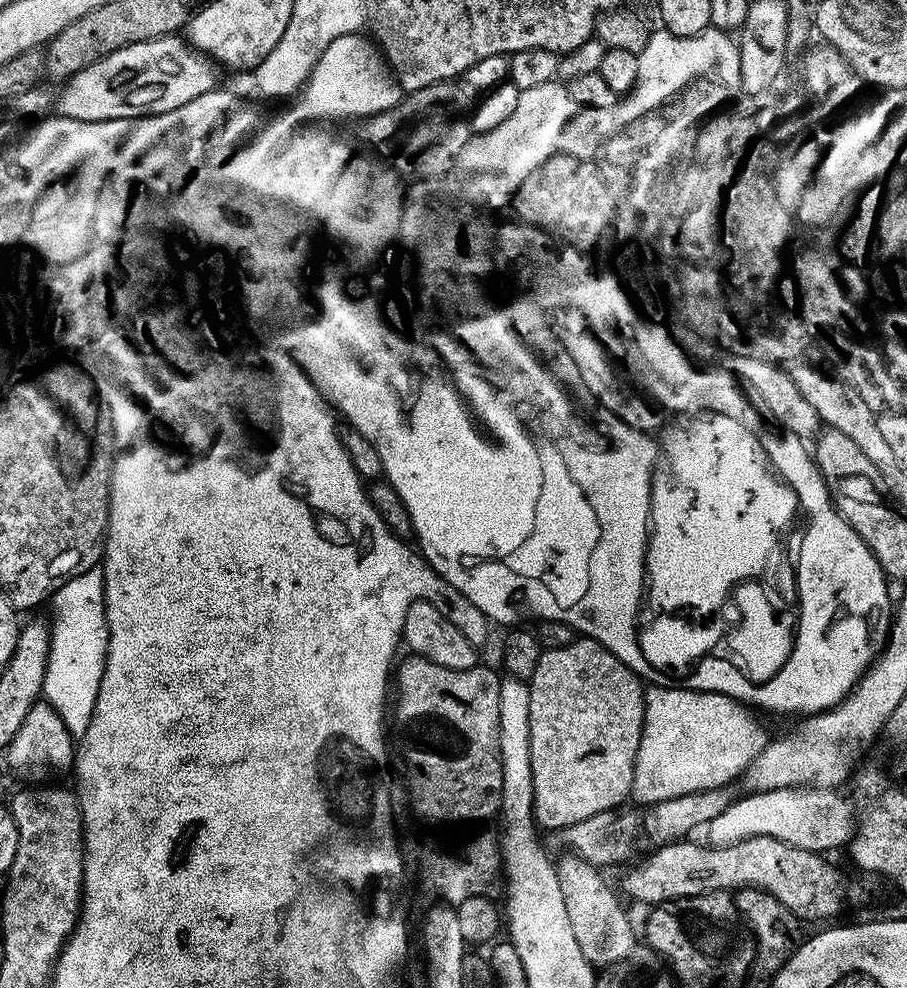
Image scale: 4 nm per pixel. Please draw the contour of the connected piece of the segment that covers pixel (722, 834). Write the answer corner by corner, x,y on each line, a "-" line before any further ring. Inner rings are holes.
784,788
774,792
748,794
742,800
735,799
723,811
717,813
707,825
709,845
733,844
755,836
773,836
790,846
805,848
811,852
827,853
827,848
844,845
854,832
854,808
832,790
797,790

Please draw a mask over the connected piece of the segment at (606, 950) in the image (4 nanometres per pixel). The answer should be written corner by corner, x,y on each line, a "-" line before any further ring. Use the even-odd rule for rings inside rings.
572,854
569,857
568,862
559,863
558,871
560,874
560,889
566,902
566,914
570,914
570,926
574,929
574,938
578,938
578,946
582,946
582,954
589,964
593,966
617,964
619,960
624,960
625,957
631,955
637,947
636,936
632,933
634,925
629,920
625,907
622,904
620,906
621,897
618,892
618,897
616,897
615,890
608,885
607,878
600,873
603,871
597,865
582,859
578,855

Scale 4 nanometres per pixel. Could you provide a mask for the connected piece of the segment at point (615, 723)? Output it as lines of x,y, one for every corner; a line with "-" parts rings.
578,638
578,646
570,650
560,652
554,646
554,654
549,654
547,650
541,651
538,662
538,674
533,674
531,680
527,681
528,690
534,690
530,694
530,766
532,767
532,781
534,782
534,820
541,829
544,828
564,828
571,829
573,824
580,824
583,820
592,820
596,816
608,814
611,808
616,808
625,799
632,795
632,778
634,776
634,766
636,765
636,755
640,745
640,735
644,725
644,693
645,685
641,677
630,671
624,663
610,650
603,648
597,640

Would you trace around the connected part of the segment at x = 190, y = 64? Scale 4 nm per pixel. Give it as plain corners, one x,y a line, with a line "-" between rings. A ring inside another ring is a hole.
175,35
159,40
138,42
98,62
90,62
82,70
72,73
59,85
55,97
55,111
66,120
106,122
107,120
139,120
162,116
178,110
186,102
210,91
210,76
186,52

